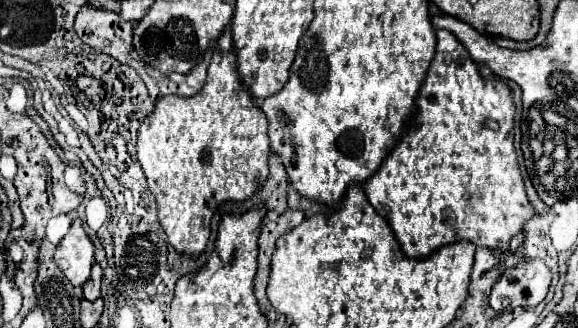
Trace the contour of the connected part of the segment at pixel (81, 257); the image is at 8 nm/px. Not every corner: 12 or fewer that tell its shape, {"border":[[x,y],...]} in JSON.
{"border":[[77,218],[53,262],[73,286],[91,274],[93,242]]}

